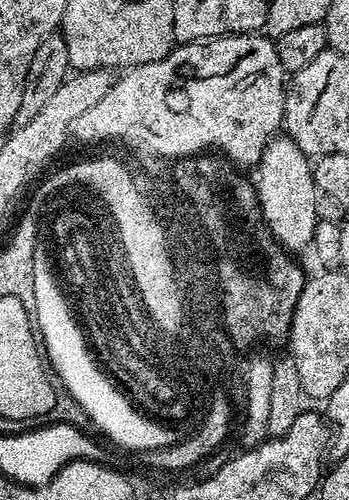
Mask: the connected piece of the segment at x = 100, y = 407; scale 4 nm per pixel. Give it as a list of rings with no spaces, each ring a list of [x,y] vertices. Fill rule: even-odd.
[[[43,250],[37,251],[36,271],[34,273],[35,310],[38,311],[40,330],[43,332],[46,357],[58,378],[58,381],[67,388],[70,396],[78,406],[91,418],[92,422],[121,450],[157,449],[176,443],[181,434],[176,427],[165,425],[148,416],[137,416],[125,404],[125,400],[115,392],[115,387],[109,386],[107,380],[93,368],[89,354],[85,352],[83,340],[75,324],[71,322],[67,308],[61,300],[59,290],[53,284],[50,267]]]

